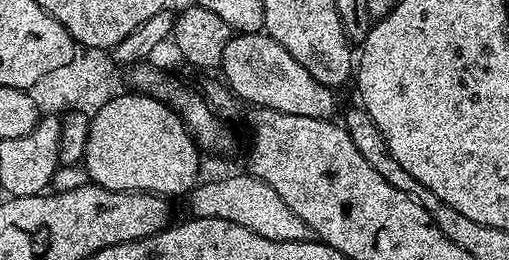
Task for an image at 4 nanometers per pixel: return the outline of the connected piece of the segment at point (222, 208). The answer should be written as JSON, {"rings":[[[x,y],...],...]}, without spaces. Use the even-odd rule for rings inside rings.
{"rings":[[[247,172],[236,173],[233,177],[220,177],[217,181],[205,180],[197,184],[190,194],[192,200],[192,217],[209,217],[210,219],[226,219],[238,227],[246,227],[246,231],[254,231],[254,235],[262,235],[262,239],[275,241],[311,241],[314,234],[312,228],[286,203],[282,203],[282,195],[274,191],[266,183]]]}

